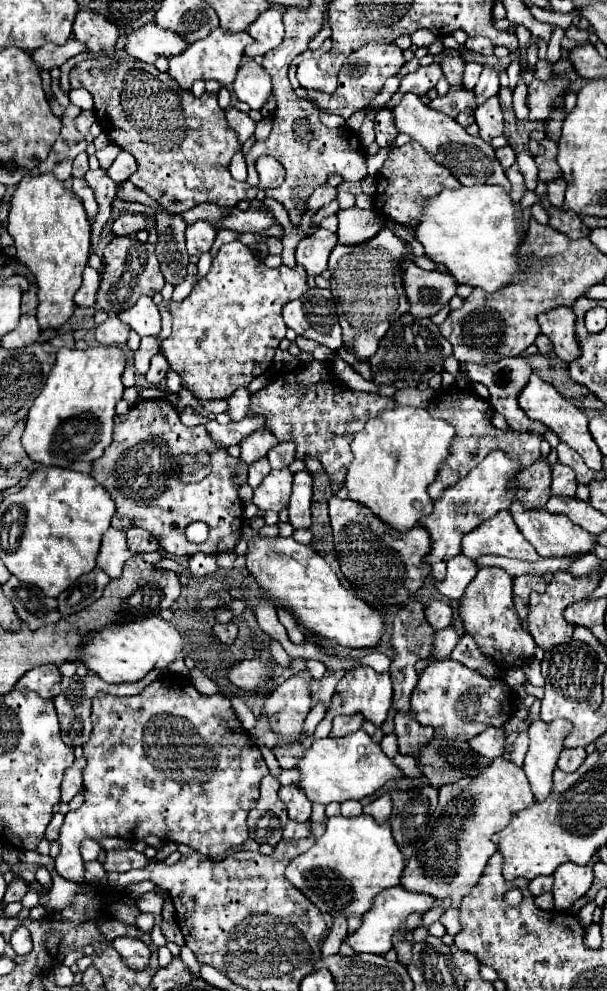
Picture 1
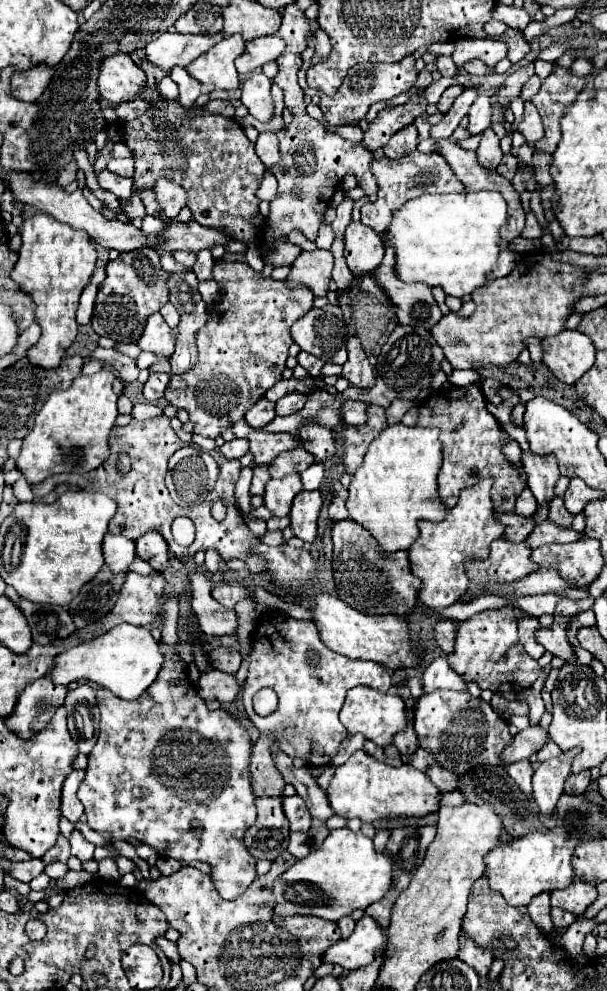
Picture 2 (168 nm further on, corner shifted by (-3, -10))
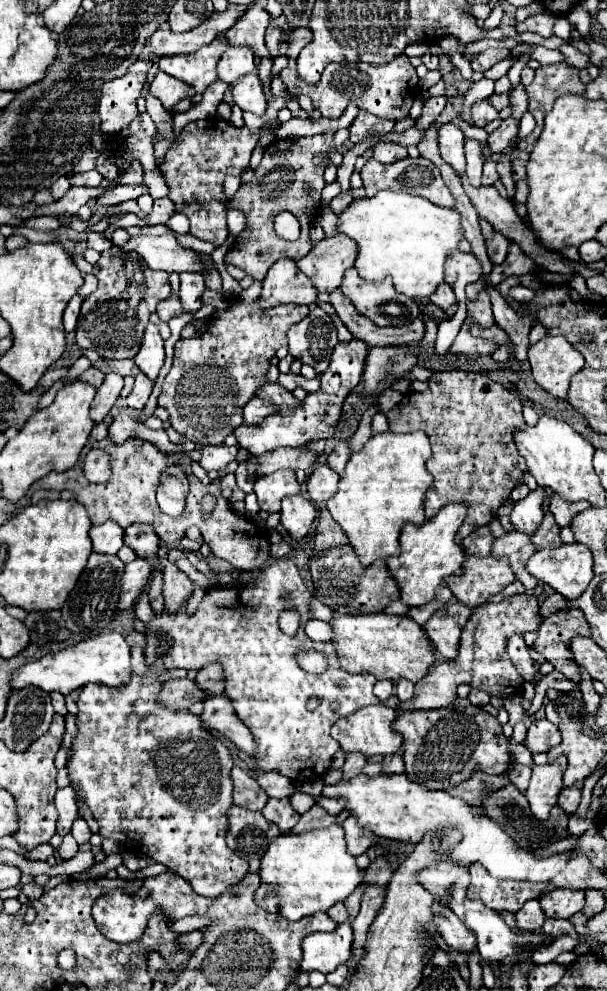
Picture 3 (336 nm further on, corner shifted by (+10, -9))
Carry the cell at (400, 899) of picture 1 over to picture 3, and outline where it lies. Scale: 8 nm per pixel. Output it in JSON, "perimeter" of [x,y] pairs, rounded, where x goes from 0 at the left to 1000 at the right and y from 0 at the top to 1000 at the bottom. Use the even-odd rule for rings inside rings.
{"perimeter":[[[573,930],[557,932],[550,940],[521,940],[498,949],[498,981],[524,979],[530,983],[550,981],[557,973],[570,973],[580,957],[580,936]]]}

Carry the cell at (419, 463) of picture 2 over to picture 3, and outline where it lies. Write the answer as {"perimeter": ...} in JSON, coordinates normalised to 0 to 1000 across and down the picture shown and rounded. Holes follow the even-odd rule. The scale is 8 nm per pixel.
{"perimeter":[[[633,436],[613,440],[603,450],[573,464],[557,496],[540,505],[537,513],[570,537],[596,571],[613,571],[616,565],[656,561],[656,541],[662,533],[672,527],[682,531],[699,529],[699,498],[712,488],[712,480],[702,474],[705,462],[708,446],[699,436]]]}

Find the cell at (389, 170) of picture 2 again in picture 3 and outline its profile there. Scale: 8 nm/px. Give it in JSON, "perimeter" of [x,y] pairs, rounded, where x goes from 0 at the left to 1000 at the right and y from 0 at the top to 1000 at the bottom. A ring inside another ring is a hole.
{"perimeter":[[[689,157],[689,159],[666,159],[659,163],[649,165],[626,165],[619,159],[610,159],[600,170],[593,172],[596,176],[596,184],[600,184],[600,192],[603,198],[616,198],[626,192],[649,192],[649,194],[672,194],[672,196],[689,196],[695,200],[705,200],[712,206],[718,208],[731,208],[731,210],[748,210],[748,198],[741,196],[741,192],[735,190],[725,172],[702,159]]]}

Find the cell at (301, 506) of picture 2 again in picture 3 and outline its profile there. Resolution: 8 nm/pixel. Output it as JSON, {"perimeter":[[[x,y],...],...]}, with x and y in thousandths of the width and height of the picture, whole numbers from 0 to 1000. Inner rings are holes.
{"perimeter":[[[498,498],[471,501],[465,505],[461,521],[465,521],[465,531],[481,539],[481,543],[498,545],[507,539],[517,523],[521,523],[521,513]]]}

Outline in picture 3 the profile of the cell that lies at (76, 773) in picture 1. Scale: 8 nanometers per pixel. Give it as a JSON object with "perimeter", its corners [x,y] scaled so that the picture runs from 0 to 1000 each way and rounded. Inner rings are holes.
{"perimeter":[[[102,795],[92,799],[92,817],[96,817],[96,842],[109,844],[119,838],[122,827],[129,825],[129,813],[125,813],[125,801],[122,795]]]}

